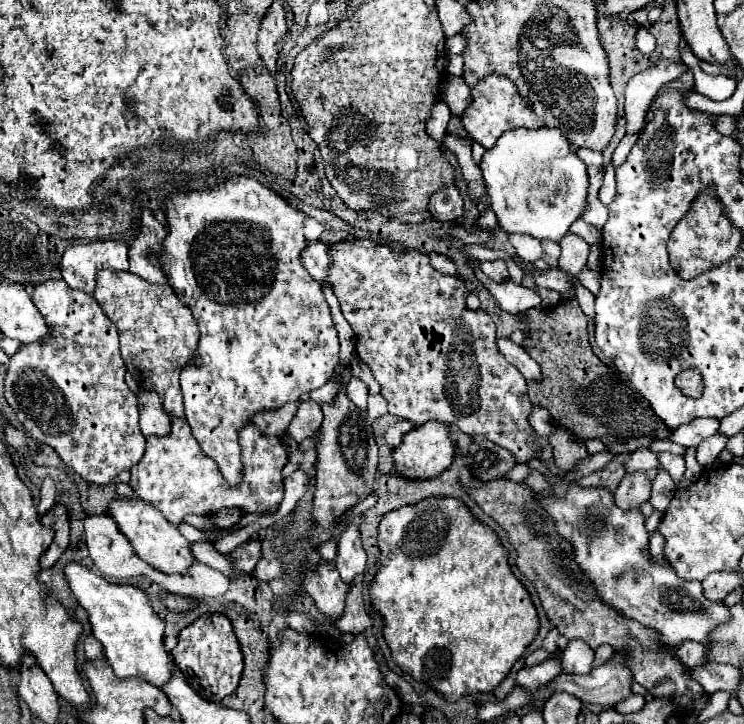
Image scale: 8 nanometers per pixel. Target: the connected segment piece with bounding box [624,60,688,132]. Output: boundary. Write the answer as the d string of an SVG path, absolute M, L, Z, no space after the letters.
M660 60L650 70L640 72L632 82L626 86L626 120L628 120L628 132L638 132L644 126L644 116L648 112L648 106L652 98L656 96L658 88L664 82L670 82L678 78L682 72L686 72L688 66L676 64L670 60Z

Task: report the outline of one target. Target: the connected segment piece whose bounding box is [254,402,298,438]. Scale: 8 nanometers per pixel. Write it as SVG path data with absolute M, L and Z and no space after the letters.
M290 402L288 406L282 406L280 410L272 410L272 414L258 414L254 418L254 424L268 436L284 436L294 414L296 414L298 402Z

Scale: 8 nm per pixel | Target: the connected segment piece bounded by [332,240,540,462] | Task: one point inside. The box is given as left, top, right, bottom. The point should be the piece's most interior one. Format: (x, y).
(436, 360)

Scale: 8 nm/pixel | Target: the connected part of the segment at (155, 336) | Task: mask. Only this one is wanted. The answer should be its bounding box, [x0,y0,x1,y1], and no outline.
[94,270,198,418]

